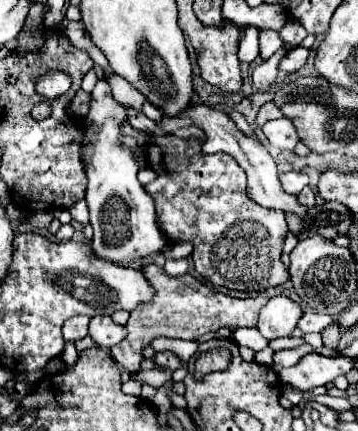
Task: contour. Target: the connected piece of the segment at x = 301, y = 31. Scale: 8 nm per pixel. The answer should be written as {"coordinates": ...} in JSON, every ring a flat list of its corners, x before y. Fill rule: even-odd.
{"coordinates":[[285,24,279,30,279,34,281,34,281,40,285,44,293,44,293,46,299,46,303,42,303,38,307,36,307,32,305,32,305,28,301,24]]}

